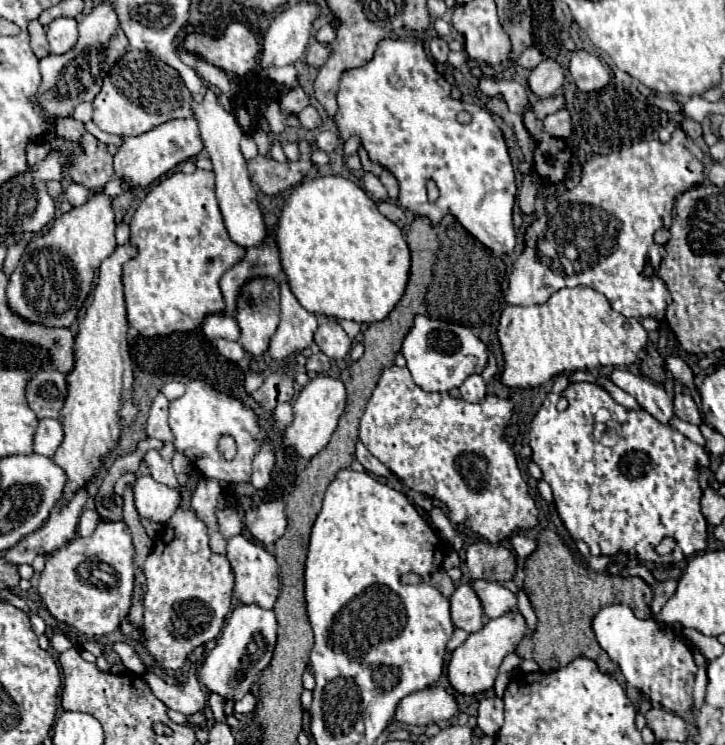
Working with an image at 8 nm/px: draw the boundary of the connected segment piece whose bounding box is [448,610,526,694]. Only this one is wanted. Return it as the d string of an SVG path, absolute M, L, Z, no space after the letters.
M512 610L500 618L492 618L484 624L480 632L474 632L468 636L468 640L456 648L448 662L448 678L454 690L462 694L478 694L484 690L490 690L494 686L500 662L516 648L516 644L526 634L526 620L518 610Z

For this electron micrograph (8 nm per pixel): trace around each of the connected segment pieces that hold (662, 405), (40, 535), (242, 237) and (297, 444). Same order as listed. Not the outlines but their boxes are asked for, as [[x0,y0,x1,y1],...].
[[608,370,674,424],[6,488,86,566],[192,82,266,248],[284,374,346,460]]

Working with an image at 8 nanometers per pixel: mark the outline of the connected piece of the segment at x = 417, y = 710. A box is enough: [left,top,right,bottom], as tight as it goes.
[394,686,456,726]

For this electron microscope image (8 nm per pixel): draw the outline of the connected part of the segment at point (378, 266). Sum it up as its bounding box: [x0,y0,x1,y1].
[276,176,410,324]

